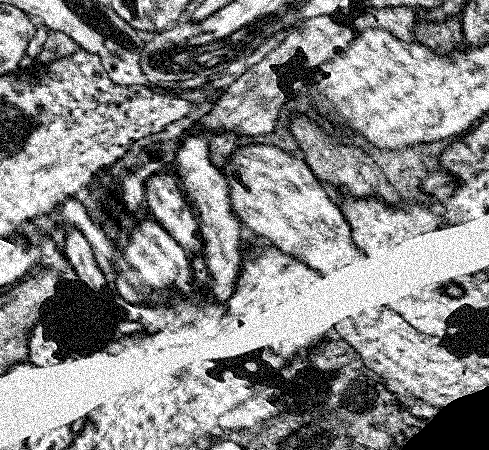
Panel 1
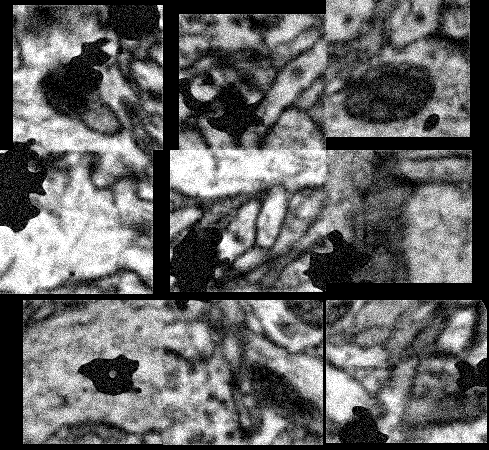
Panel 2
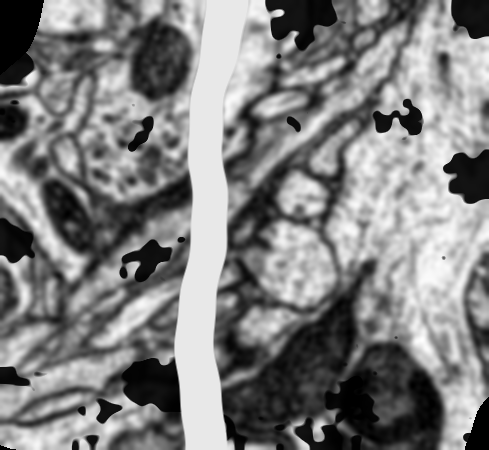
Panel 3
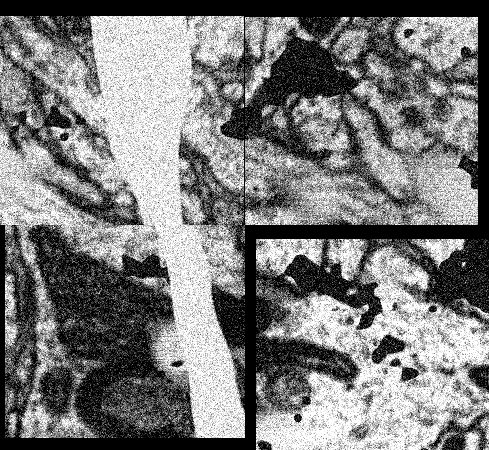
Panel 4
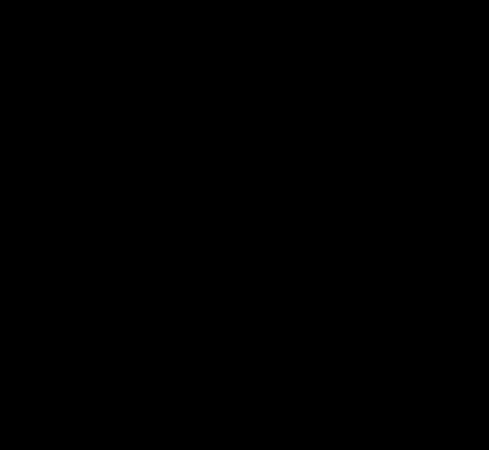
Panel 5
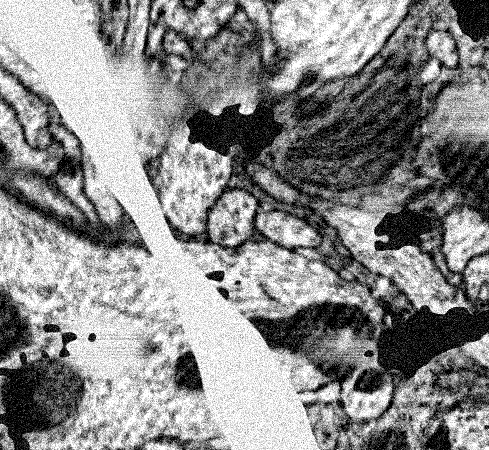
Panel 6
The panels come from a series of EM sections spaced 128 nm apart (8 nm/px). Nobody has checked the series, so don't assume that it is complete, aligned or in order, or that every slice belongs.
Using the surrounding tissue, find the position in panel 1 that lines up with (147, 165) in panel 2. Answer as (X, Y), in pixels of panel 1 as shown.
(304, 196)

